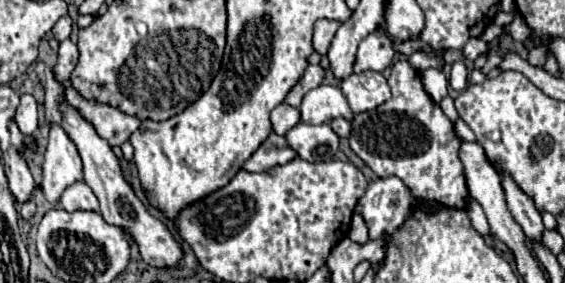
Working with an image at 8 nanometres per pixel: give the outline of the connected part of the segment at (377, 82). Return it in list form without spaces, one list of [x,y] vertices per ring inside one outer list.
[[[381,72],[351,74],[341,82],[341,90],[355,114],[373,110],[391,98],[391,90]]]

